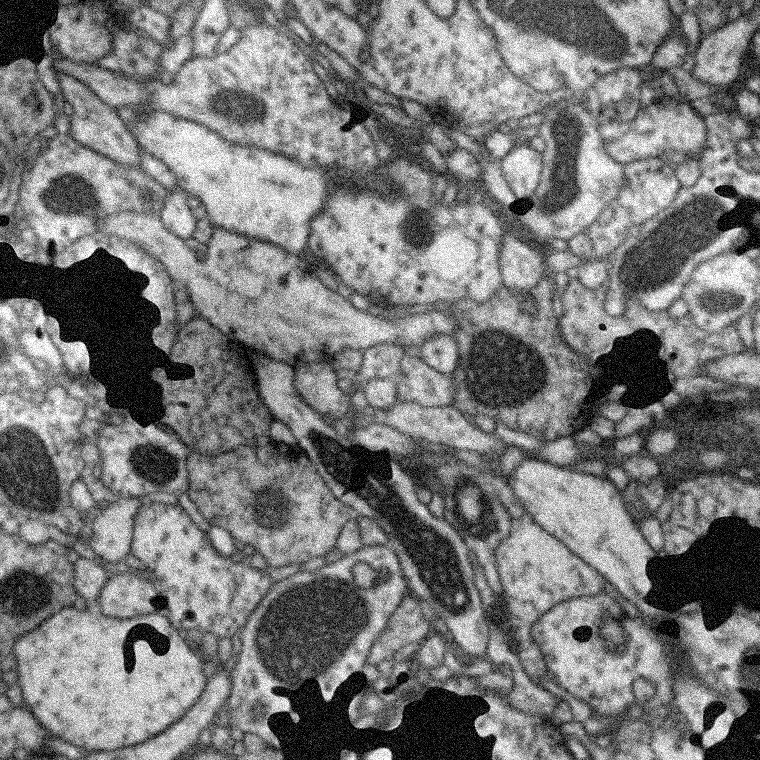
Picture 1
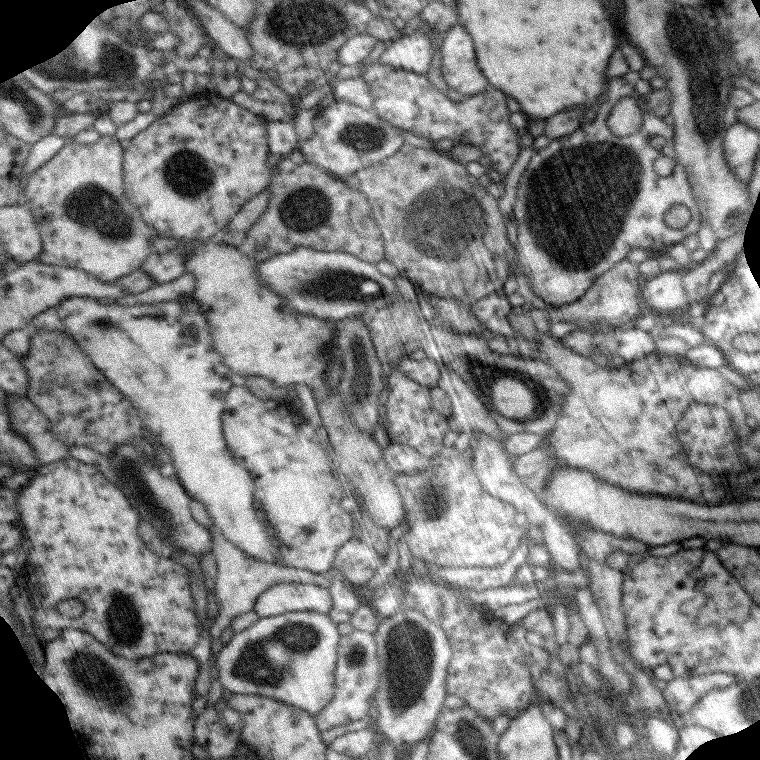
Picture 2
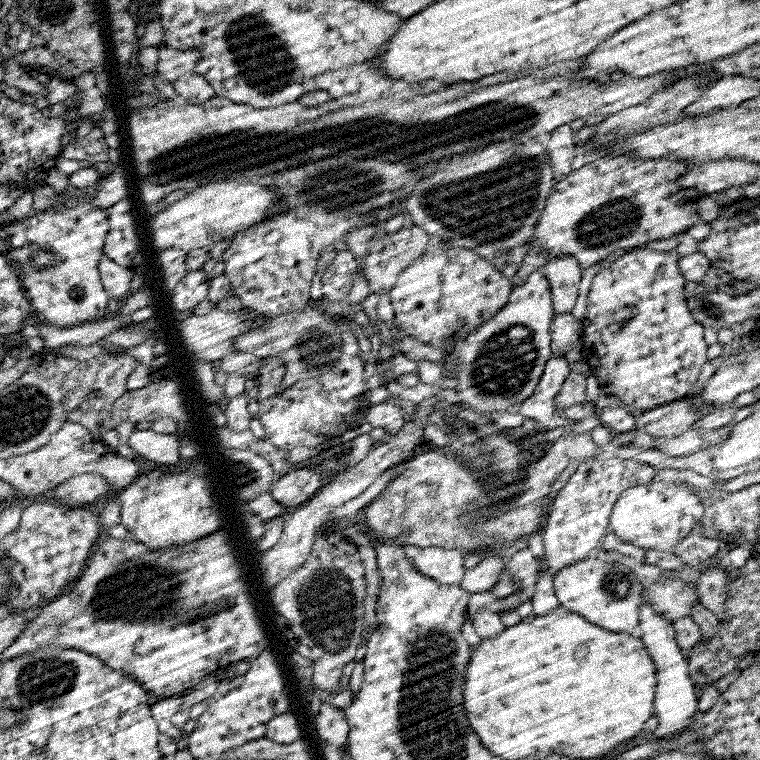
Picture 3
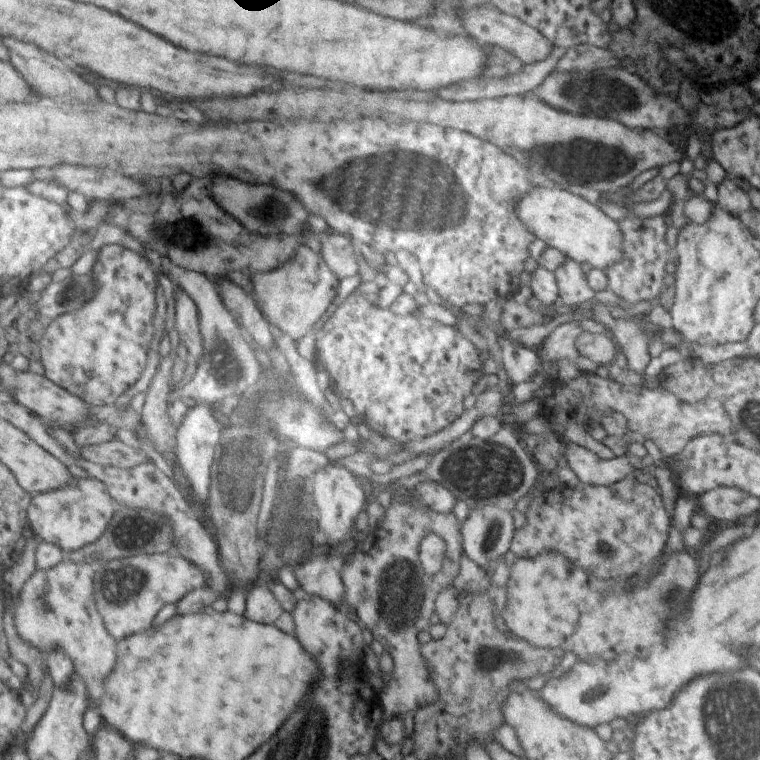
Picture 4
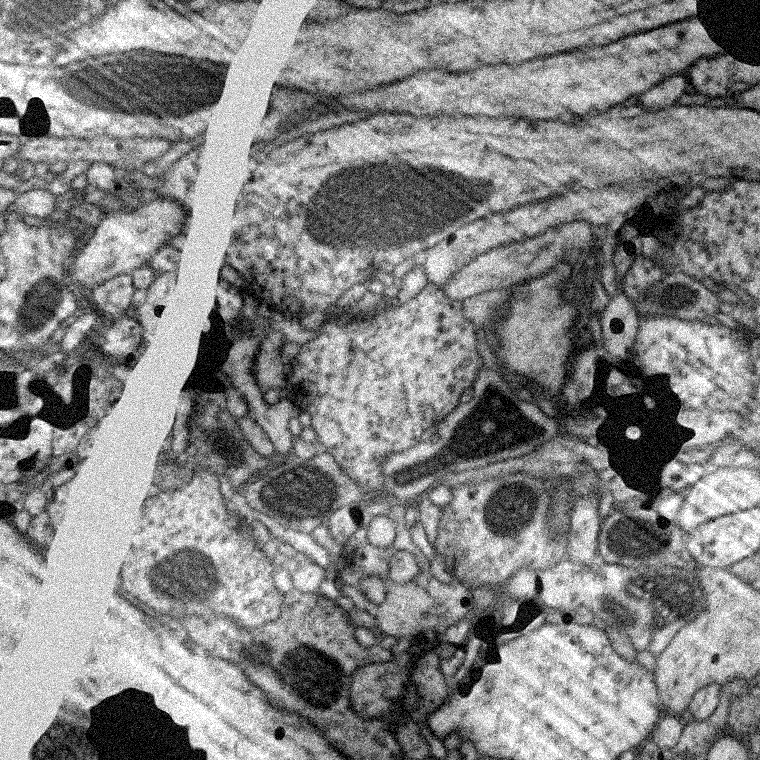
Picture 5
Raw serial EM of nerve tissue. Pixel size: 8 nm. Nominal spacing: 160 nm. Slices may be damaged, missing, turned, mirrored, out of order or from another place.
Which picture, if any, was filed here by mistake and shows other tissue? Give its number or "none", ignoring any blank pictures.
none

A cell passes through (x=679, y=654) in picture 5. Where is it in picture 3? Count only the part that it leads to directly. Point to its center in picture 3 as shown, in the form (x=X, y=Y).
(x=672, y=599)

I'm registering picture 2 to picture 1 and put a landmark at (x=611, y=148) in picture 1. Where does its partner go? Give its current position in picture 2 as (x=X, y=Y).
(x=276, y=691)

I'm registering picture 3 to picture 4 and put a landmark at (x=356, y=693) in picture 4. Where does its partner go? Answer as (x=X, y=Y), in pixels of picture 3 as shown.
(x=382, y=699)

